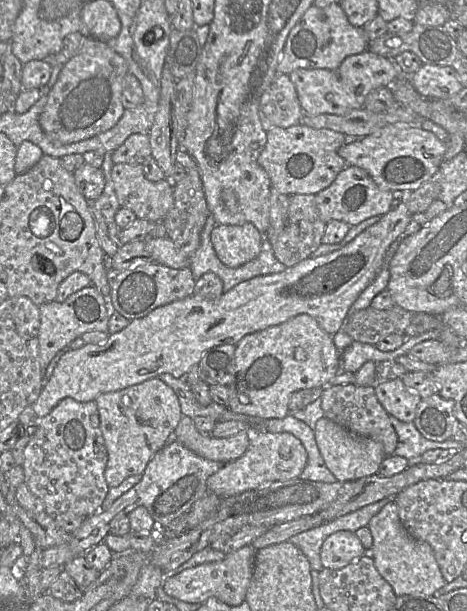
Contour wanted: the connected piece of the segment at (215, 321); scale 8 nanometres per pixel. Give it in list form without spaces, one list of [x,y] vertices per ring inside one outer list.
[[[401,201],[397,208],[381,216],[377,223],[339,250],[315,258],[309,257],[280,273],[261,275],[241,282],[215,300],[191,295],[160,306],[144,317],[130,320],[127,327],[110,334],[104,343],[86,343],[79,349],[69,350],[58,361],[40,396],[31,405],[32,409],[38,417],[44,417],[64,398],[78,402],[93,401],[103,393],[157,378],[164,373],[185,379],[188,371],[199,364],[208,350],[224,344],[236,345],[246,335],[282,324],[300,314],[310,315],[324,331],[334,335],[342,330],[351,305],[381,270],[390,245],[404,236],[412,215],[406,203]]]

